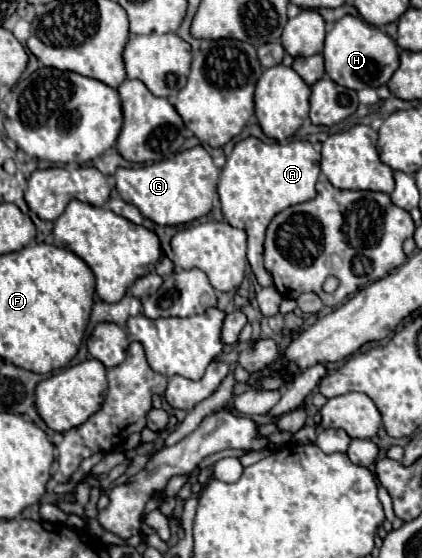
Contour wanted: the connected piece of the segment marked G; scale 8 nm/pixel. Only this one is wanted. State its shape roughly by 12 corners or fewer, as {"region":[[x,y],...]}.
{"region":[[203,146],[119,168],[115,188],[159,226],[211,210],[219,168]]}

